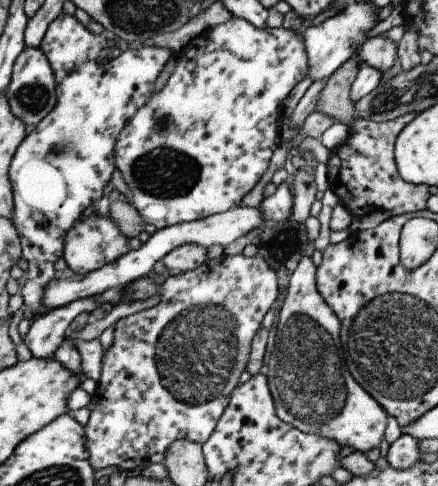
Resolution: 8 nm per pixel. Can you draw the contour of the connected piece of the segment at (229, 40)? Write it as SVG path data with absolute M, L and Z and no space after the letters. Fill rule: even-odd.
M232 16L225 23L216 25L210 28L207 32L204 32L190 39L190 41L185 44L182 48L180 48L178 52L173 53L173 56L177 58L177 64L172 74L169 76L166 84L159 92L150 95L150 98L148 98L148 100L127 120L127 123L124 125L124 128L122 128L122 130L118 133L118 136L116 137L115 147L113 148L113 159L115 168L117 168L121 172L122 178L124 179L126 186L130 189L130 192L132 192L132 200L128 202L132 202L133 206L137 210L137 213L140 214L140 216L145 220L145 222L152 223L157 230L163 229L164 227L170 225L201 219L214 213L223 213L240 205L242 197L246 193L250 192L250 190L252 190L254 184L256 184L256 182L260 180L260 176L264 174L264 171L268 166L268 160L270 158L270 155L272 154L272 152L274 152L274 149L278 147L281 142L279 131L281 120L284 118L282 115L282 100L284 100L284 98L288 96L288 92L290 92L290 90L292 90L292 88L296 86L297 82L300 82L300 80L307 76L308 68L306 51L303 45L303 36L300 35L298 32L289 31L288 29L282 28L281 26L276 28L266 26L256 28L255 26L252 26L252 24L250 24L249 22L246 22L242 19L237 19L236 17Z

